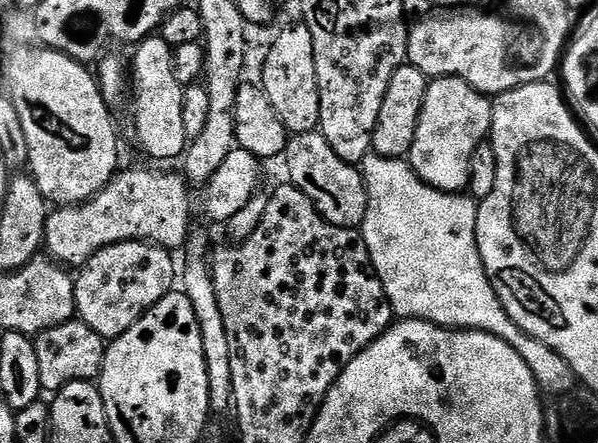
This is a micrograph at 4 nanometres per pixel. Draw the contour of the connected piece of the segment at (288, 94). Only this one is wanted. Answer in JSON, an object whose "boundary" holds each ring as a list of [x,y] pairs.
{"boundary":[[[302,24],[283,30],[275,38],[267,59],[263,62],[261,85],[269,96],[269,104],[277,108],[281,124],[285,124],[288,135],[316,132],[319,129],[321,100],[317,88],[317,64],[313,52],[313,32]]]}

